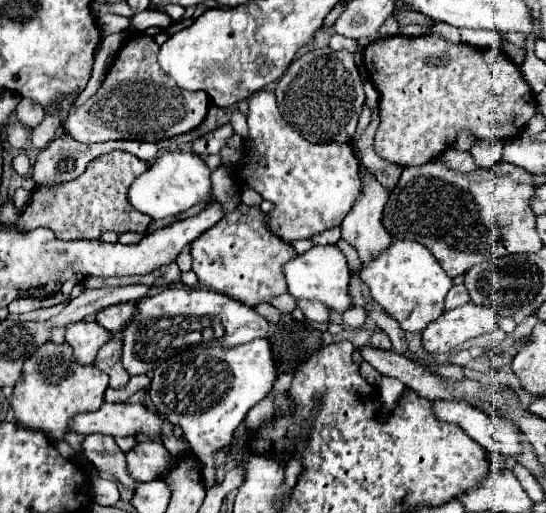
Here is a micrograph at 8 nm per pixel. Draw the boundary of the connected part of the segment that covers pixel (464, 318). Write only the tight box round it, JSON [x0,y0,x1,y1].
[422,304,498,354]

